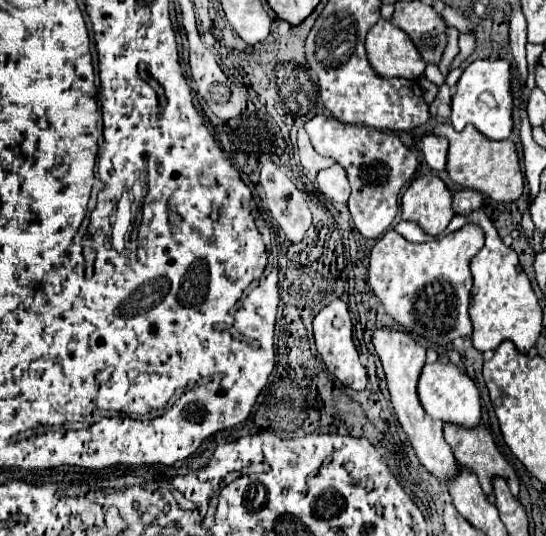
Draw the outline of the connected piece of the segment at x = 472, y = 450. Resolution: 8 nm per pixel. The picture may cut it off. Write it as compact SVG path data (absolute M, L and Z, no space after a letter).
M445 423L443 433L445 433L447 443L449 443L451 449L453 449L453 455L455 455L455 459L457 459L457 463L461 463L463 467L471 469L471 471L477 475L477 479L479 479L479 483L481 483L485 495L493 493L491 481L493 481L495 475L501 475L501 477L507 481L507 485L509 485L509 489L511 489L513 495L519 493L519 479L517 479L513 467L511 467L511 465L505 461L505 457L499 453L497 445L493 443L491 433L485 429L483 423L477 425L477 427L473 427L473 431L465 431L465 427L453 427L451 423Z

